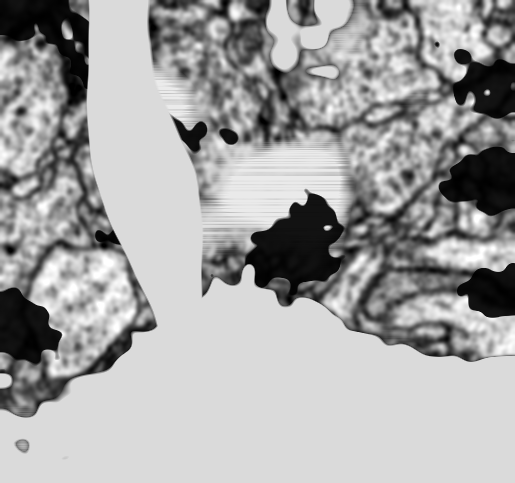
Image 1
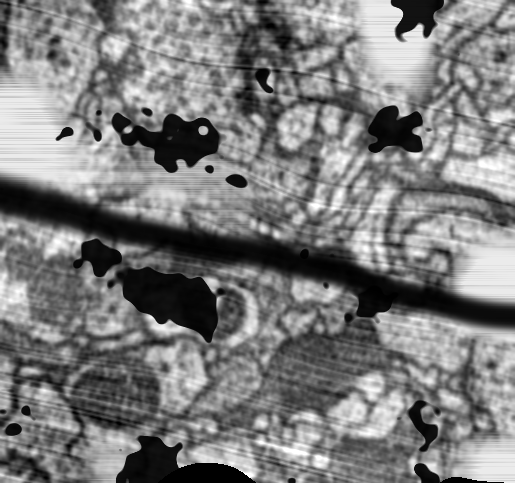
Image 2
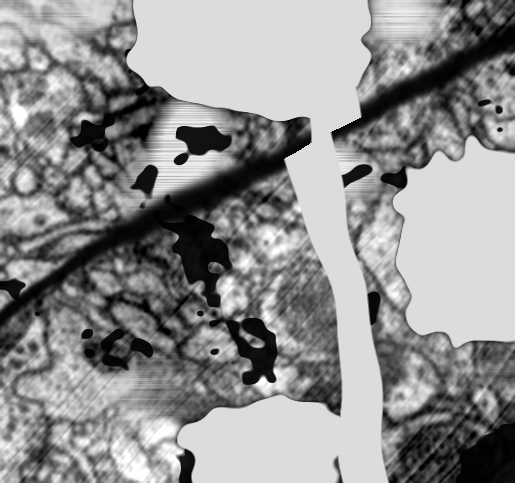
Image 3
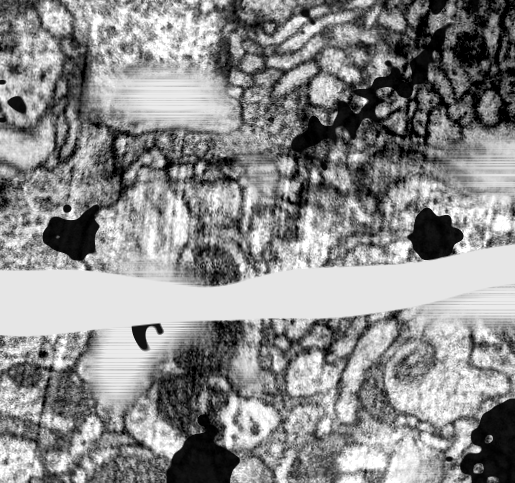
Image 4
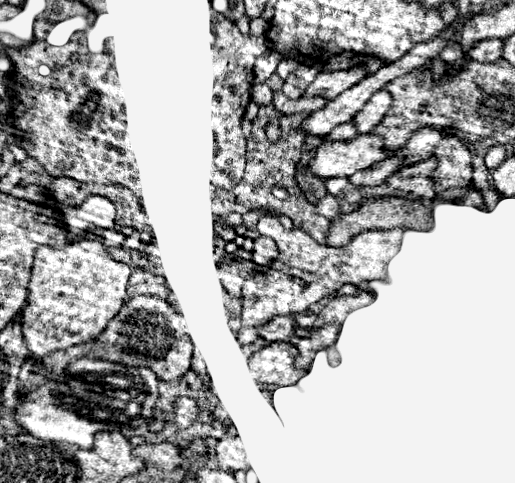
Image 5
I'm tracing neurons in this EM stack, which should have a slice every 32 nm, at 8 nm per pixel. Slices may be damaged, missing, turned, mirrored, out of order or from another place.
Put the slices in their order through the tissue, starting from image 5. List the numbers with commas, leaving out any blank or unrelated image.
5, 4, 3, 2, 1

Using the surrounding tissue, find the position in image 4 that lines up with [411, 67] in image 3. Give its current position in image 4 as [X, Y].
[143, 14]

